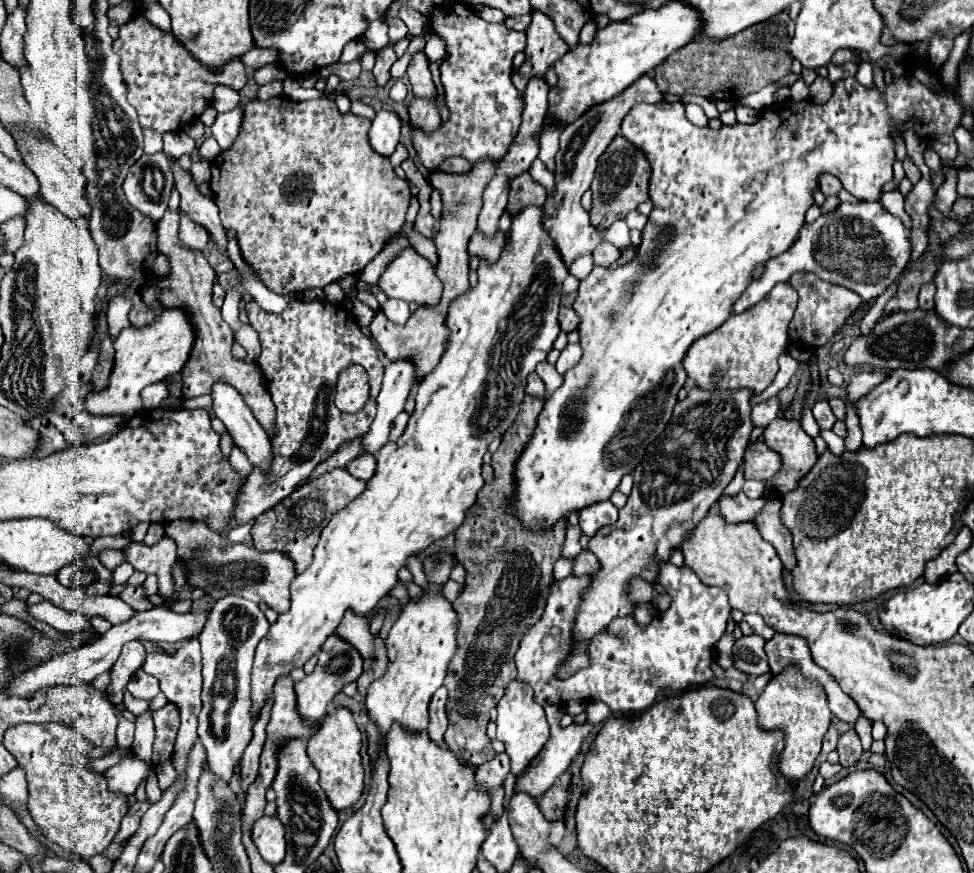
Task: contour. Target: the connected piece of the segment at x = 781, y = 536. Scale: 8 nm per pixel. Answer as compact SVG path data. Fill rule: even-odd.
M766 496L766 498L768 498L768 504L760 512L760 516L758 516L760 520L756 522L756 526L762 534L762 538L768 540L776 548L784 568L788 572L792 572L796 566L796 556L794 556L794 548L792 548L792 536L780 520L780 504L782 502L776 496Z

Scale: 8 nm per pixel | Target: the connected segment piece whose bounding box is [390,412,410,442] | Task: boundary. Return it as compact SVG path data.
M402 412L402 414L398 414L396 416L396 420L392 422L392 430L390 430L390 442L396 442L400 436L402 436L402 432L404 432L404 428L406 428L406 422L408 422L408 414L406 412Z

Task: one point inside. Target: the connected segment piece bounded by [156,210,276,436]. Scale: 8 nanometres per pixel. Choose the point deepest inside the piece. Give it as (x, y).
(189, 283)

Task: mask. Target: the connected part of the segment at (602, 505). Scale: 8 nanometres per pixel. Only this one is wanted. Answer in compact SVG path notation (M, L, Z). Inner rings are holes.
M610 500L596 502L580 512L580 528L584 534L594 536L602 526L612 524L618 518L618 510Z

